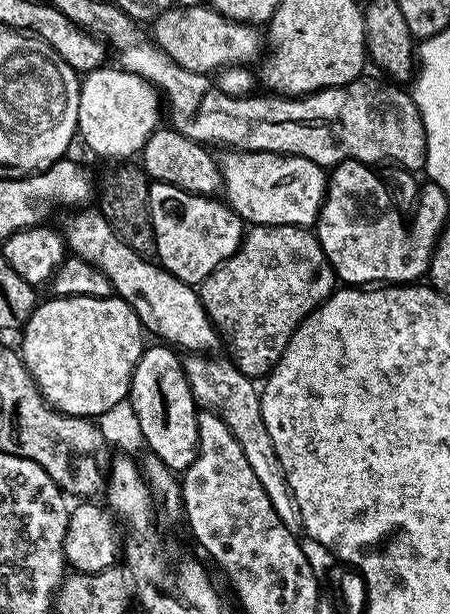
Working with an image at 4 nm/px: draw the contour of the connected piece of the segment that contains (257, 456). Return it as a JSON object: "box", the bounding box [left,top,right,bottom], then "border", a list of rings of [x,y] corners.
{"box":[184,353,301,532],"border":[[[189,353],[184,356],[185,376],[191,385],[193,399],[197,402],[198,408],[214,411],[219,421],[223,421],[223,425],[231,429],[235,441],[239,441],[239,449],[243,449],[243,457],[247,457],[255,477],[259,477],[259,485],[263,485],[267,501],[271,501],[275,513],[279,513],[279,521],[283,521],[283,525],[287,525],[289,531],[300,532],[301,514],[293,500],[283,465],[279,465],[279,453],[275,453],[271,433],[267,433],[267,425],[263,425],[258,384],[253,384],[256,382],[250,376],[244,375],[228,358],[215,358],[219,357],[210,357],[205,353]]]}

